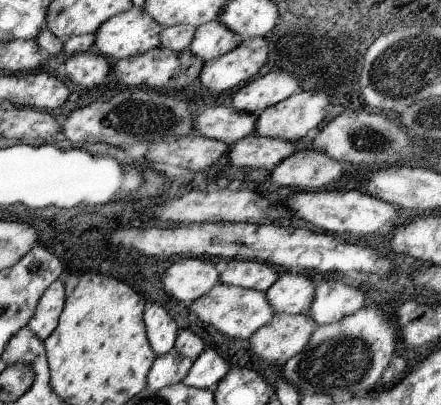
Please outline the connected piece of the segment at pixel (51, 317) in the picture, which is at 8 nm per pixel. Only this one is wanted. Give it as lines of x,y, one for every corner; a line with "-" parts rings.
56,280
44,292
44,296
40,298
40,302
36,306
34,318
30,318
30,322
28,322
28,328
42,342
56,330
58,318
60,318
62,308
64,308
64,302
66,302
66,298
64,298
64,284
60,280

